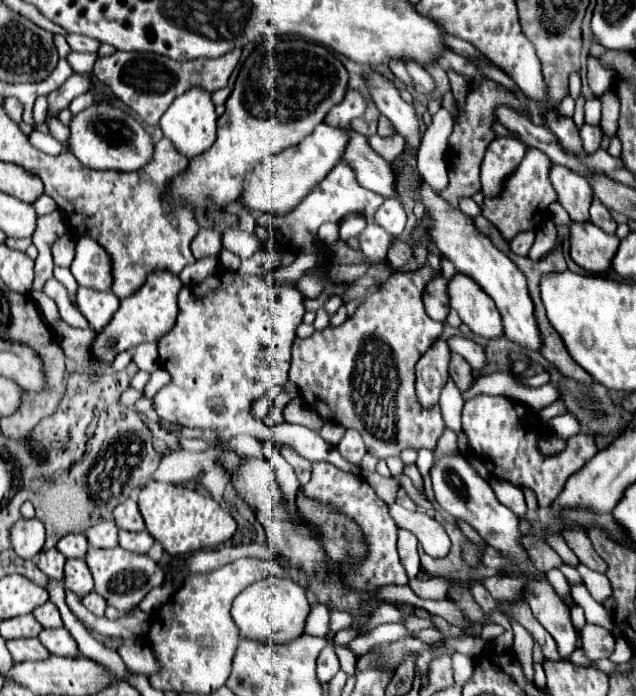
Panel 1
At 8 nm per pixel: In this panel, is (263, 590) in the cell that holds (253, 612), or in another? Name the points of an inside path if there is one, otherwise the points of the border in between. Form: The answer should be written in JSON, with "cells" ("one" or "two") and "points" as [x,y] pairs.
{"cells":"one","points":[[259,602]]}

